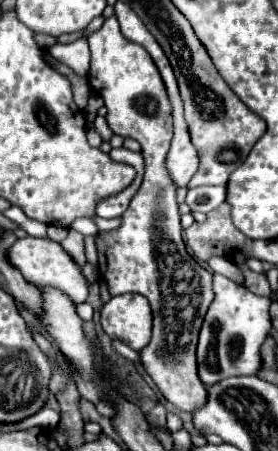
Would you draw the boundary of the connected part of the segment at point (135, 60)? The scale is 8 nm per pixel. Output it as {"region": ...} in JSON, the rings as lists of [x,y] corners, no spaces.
{"region":[[[115,16],[107,18],[101,30],[89,36],[89,48],[91,48],[91,70],[89,70],[89,84],[91,88],[103,96],[107,106],[107,122],[109,128],[123,136],[133,138],[141,144],[141,152],[145,158],[145,178],[131,200],[131,206],[121,216],[121,226],[109,232],[99,232],[95,236],[95,246],[99,254],[99,272],[103,284],[107,284],[107,290],[111,296],[125,294],[125,292],[137,292],[145,296],[153,310],[153,338],[151,342],[141,350],[141,360],[147,370],[147,374],[153,378],[157,388],[163,392],[163,396],[175,404],[183,412],[193,412],[207,400],[207,388],[197,376],[197,362],[195,362],[195,350],[197,350],[197,336],[201,322],[205,318],[205,312],[209,304],[213,302],[213,274],[209,274],[205,268],[201,268],[185,250],[183,238],[181,238],[181,222],[179,222],[179,204],[175,196],[175,182],[171,182],[171,176],[167,176],[165,158],[169,152],[171,136],[173,136],[173,116],[171,116],[171,102],[163,84],[163,78],[153,64],[147,50],[135,42],[129,42],[121,30]]]}

